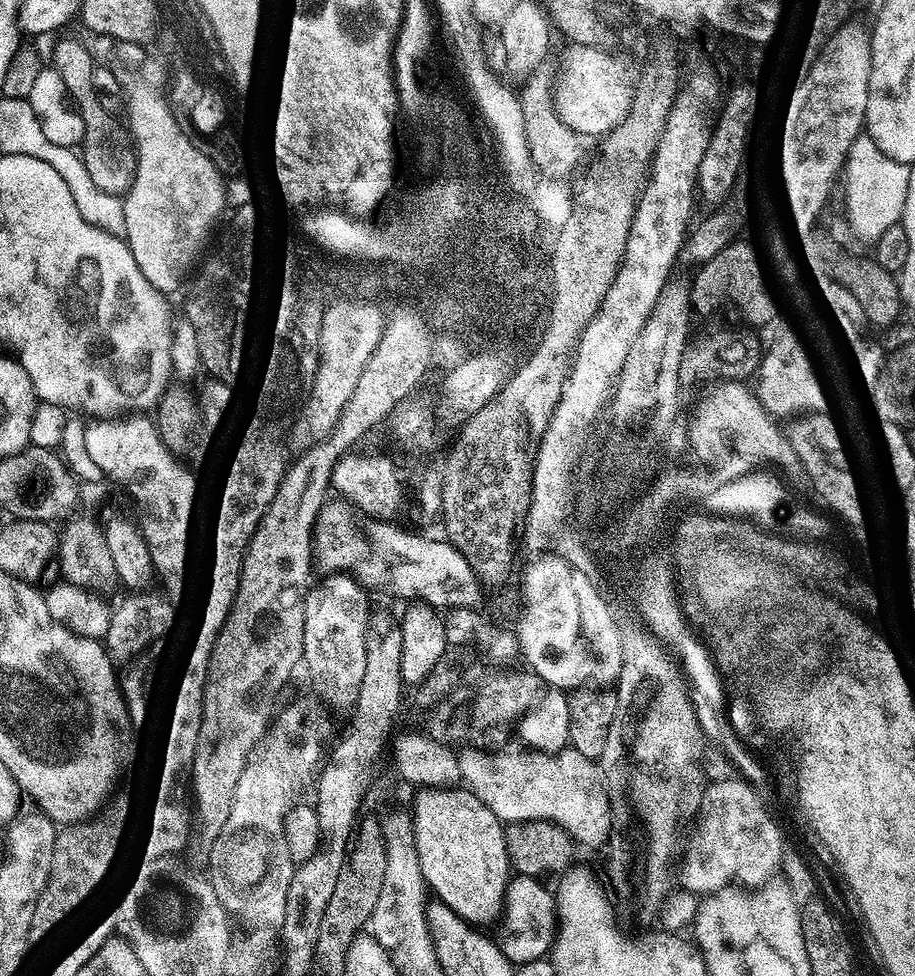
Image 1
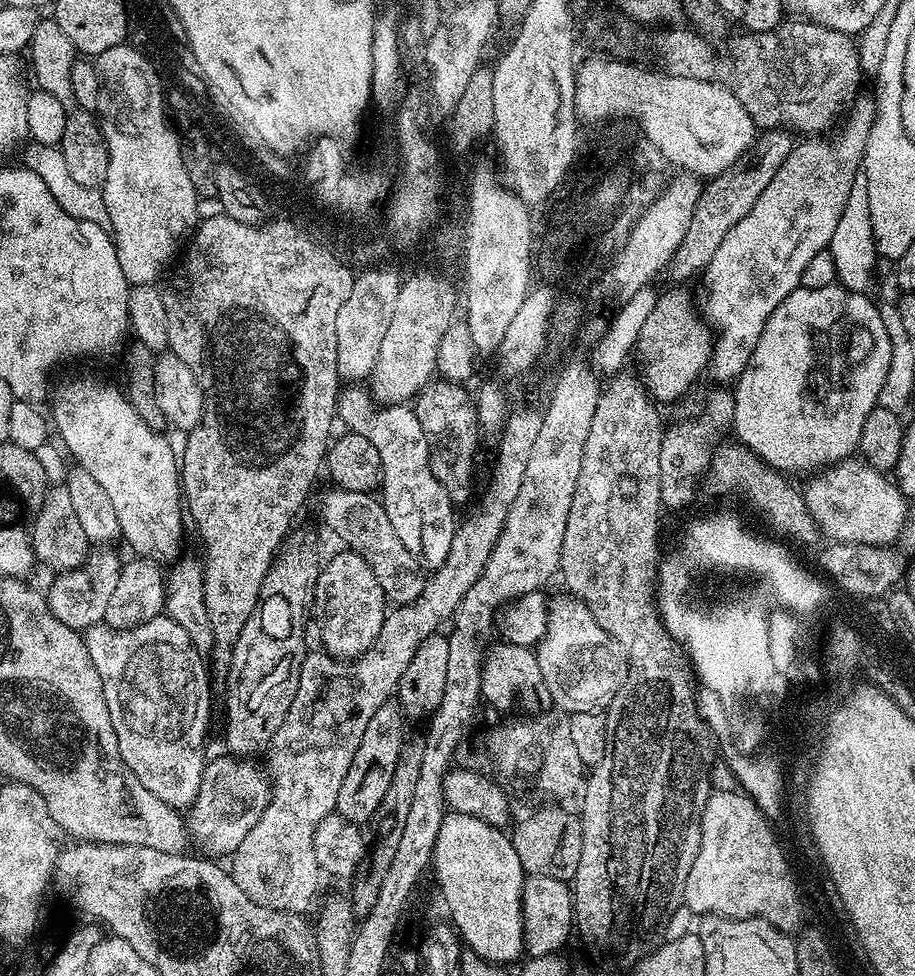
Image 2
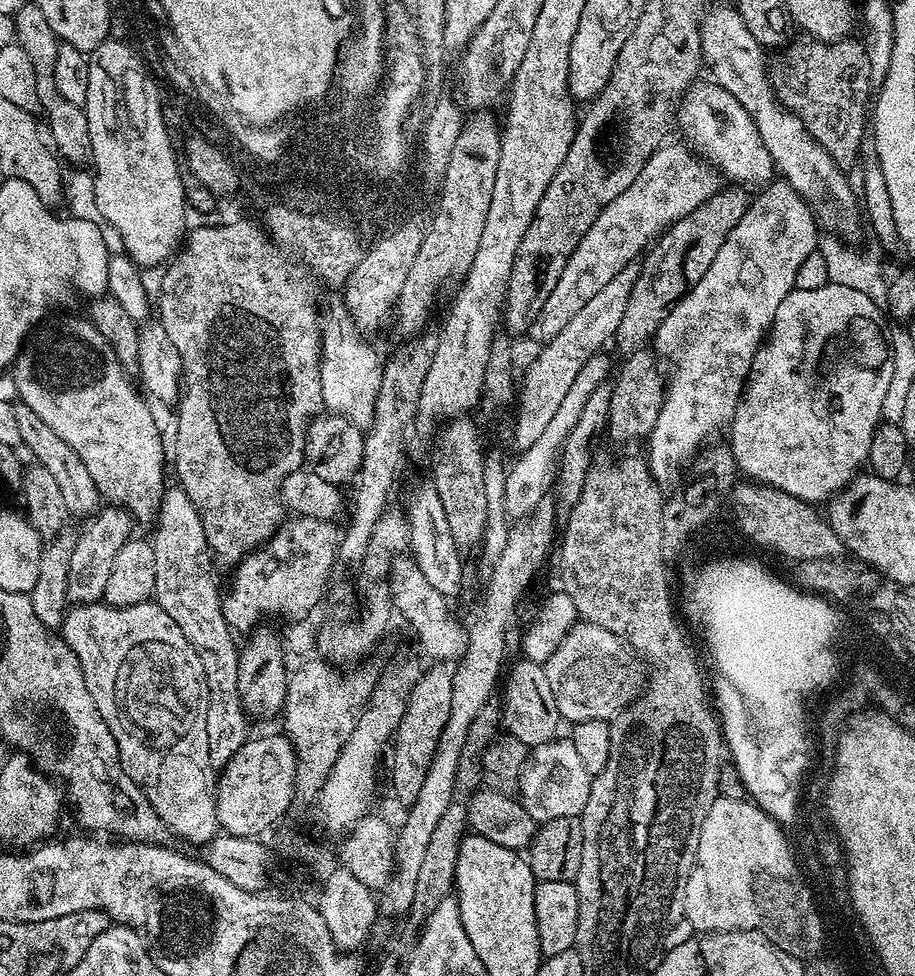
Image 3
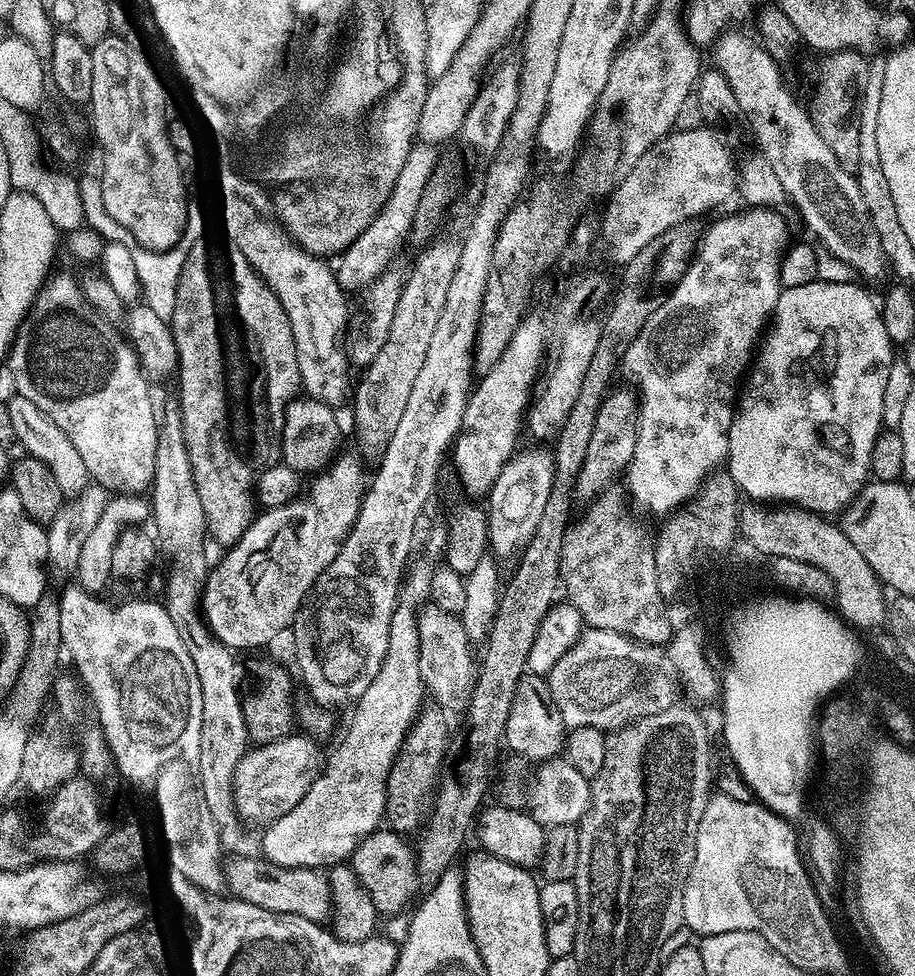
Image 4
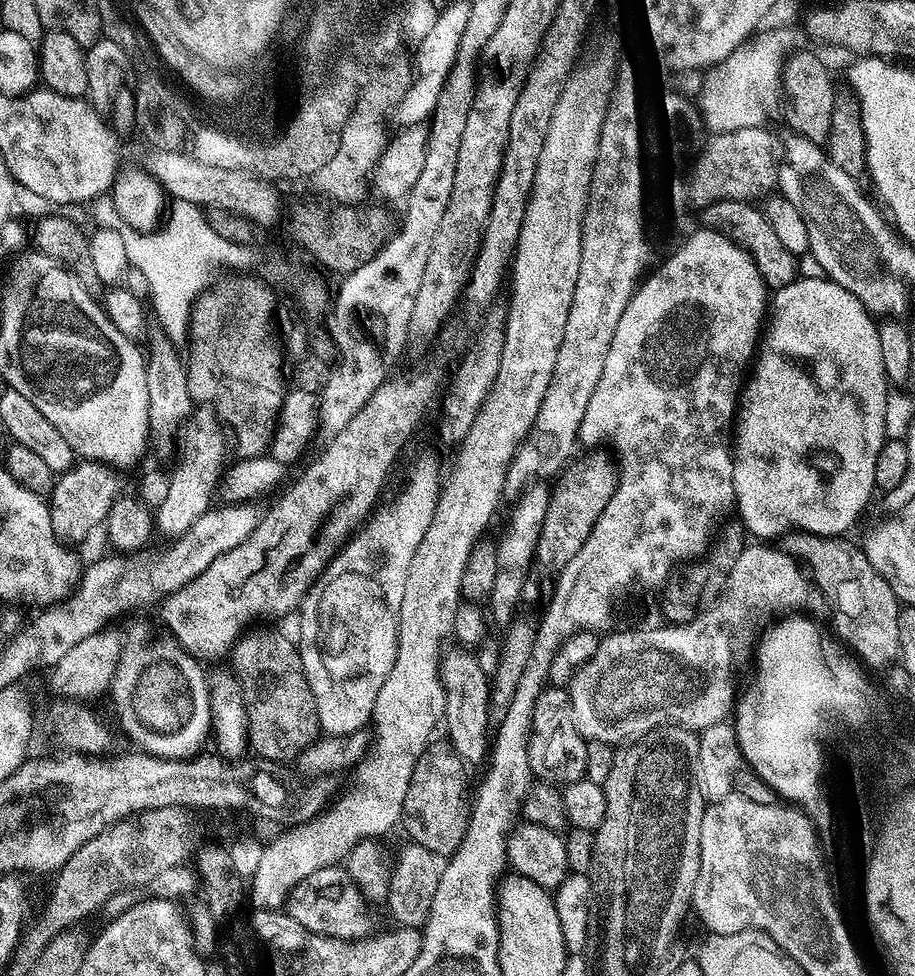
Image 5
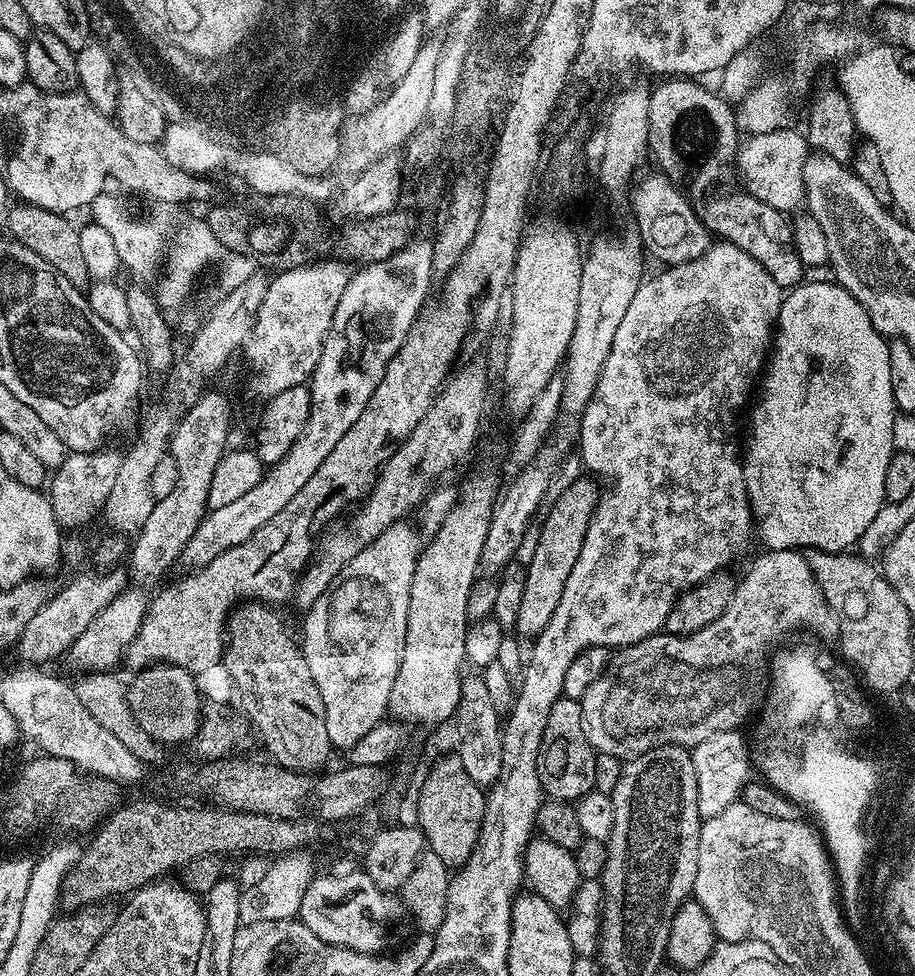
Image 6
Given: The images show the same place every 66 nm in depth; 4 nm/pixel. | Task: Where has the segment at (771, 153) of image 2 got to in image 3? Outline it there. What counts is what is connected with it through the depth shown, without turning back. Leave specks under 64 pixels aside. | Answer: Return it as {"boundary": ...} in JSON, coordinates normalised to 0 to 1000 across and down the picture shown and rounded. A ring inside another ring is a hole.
{"boundary":[[[788,192],[787,196],[772,203],[772,207],[767,207],[767,211],[760,213],[754,220],[738,225],[703,263],[705,266],[698,272],[695,292],[671,347],[671,355],[678,359],[679,366],[686,366],[707,353],[725,328],[726,321],[765,288],[772,277],[776,277],[776,268],[780,268],[781,261],[789,254],[789,248],[793,246],[798,236],[807,232],[811,219],[815,219],[820,208],[817,199],[820,197],[816,192]]]}

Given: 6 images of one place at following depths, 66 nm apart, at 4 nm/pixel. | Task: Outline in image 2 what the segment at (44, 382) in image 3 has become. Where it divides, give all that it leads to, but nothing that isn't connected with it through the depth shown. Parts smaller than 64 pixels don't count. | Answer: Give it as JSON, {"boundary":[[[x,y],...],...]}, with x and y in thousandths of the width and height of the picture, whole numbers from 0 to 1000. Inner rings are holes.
{"boundary":[[[79,389],[75,393],[70,393],[66,398],[66,407],[57,414],[57,426],[55,424],[56,433],[59,435],[59,443],[66,446],[68,454],[74,458],[74,463],[80,467],[82,474],[94,482],[116,502],[117,509],[120,510],[121,517],[125,518],[126,526],[129,529],[129,539],[131,540],[131,548],[134,555],[141,557],[145,561],[148,569],[153,572],[161,572],[169,576],[178,576],[184,574],[188,576],[198,569],[197,552],[201,549],[201,533],[203,537],[203,529],[199,524],[199,497],[197,495],[197,482],[195,478],[195,467],[188,464],[188,459],[181,452],[175,448],[176,444],[172,440],[166,439],[146,420],[146,416],[140,411],[137,403],[131,398],[127,399],[122,393],[108,393],[105,389]]]}

